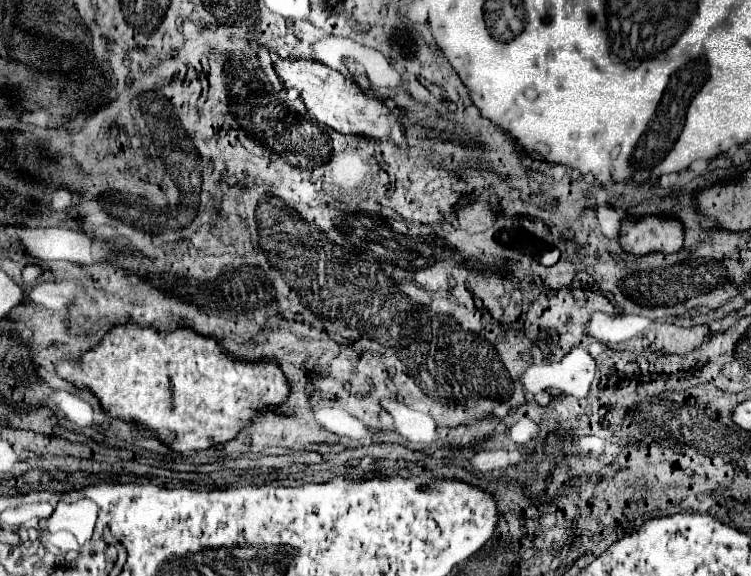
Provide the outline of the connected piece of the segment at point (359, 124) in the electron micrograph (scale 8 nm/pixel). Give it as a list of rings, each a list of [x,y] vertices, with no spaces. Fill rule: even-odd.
[[[279,58],[277,62],[273,62],[273,68],[277,70],[277,76],[281,78],[287,90],[291,88],[299,90],[313,118],[335,128],[341,134],[389,140],[393,124],[401,122],[403,116],[401,108],[387,108],[387,104],[381,102],[379,98],[367,96],[357,82],[343,76],[339,70],[333,70],[313,60],[289,60],[289,58]]]

